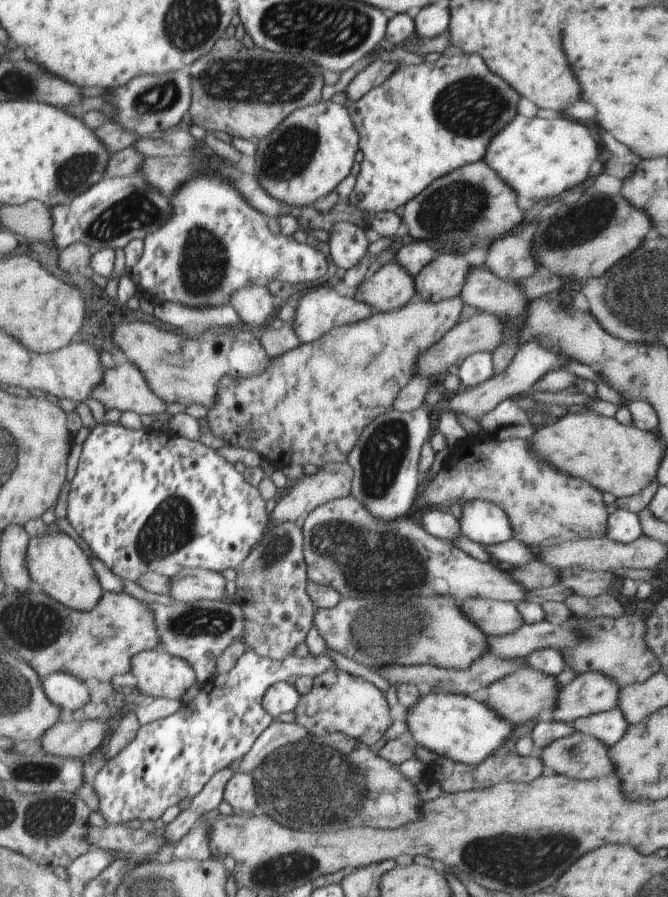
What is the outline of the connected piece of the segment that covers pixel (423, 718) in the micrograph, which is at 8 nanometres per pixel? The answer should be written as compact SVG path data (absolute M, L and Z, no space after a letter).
M426 690L418 704L405 711L408 730L417 744L466 766L475 766L488 756L493 757L494 752L504 747L504 742L514 732L514 725L509 720L498 716L486 703L466 695Z

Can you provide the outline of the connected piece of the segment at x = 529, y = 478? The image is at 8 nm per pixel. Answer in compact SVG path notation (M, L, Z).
M468 436L462 444L450 449L452 454L442 464L441 471L434 476L434 480L430 480L426 492L422 492L422 496L415 500L415 516L418 517L428 504L449 511L451 502L459 501L464 505L468 500L488 500L506 512L514 530L513 537L528 546L554 546L560 542L606 537L608 512L604 494L592 488L586 480L572 478L566 472L558 472L548 462L534 458L530 439L508 438L504 442L498 442L491 437L482 441L479 437Z

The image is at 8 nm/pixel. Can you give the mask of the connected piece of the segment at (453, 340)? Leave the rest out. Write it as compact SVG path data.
M478 312L469 320L464 320L460 324L454 325L443 337L441 341L433 344L426 350L424 354L418 356L418 364L416 364L417 374L424 374L426 378L440 379L447 374L450 366L460 366L468 355L477 352L490 352L500 346L502 338L504 338L504 330L506 328L506 320L498 320L498 316L488 313Z

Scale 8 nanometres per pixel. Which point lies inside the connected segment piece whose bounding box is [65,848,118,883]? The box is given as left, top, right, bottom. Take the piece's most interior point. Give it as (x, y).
(85, 867)

